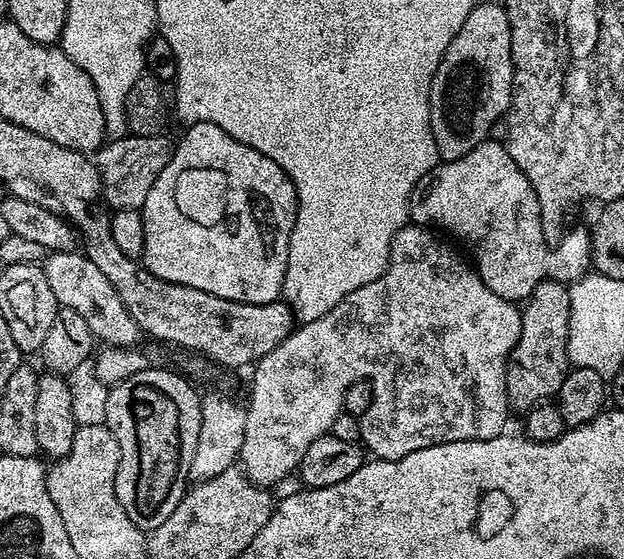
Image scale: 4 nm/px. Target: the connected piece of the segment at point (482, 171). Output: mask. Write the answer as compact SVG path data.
M493 141L481 142L471 148L467 156L459 156L459 160L438 161L437 166L431 168L431 172L427 172L427 176L423 176L419 184L415 184L409 197L408 221L418 226L430 226L438 231L446 230L451 237L458 238L469 249L468 257L483 284L491 288L495 296L503 296L503 300L521 304L529 299L533 289L541 283L539 272L544 271L543 250L550 247L543 236L541 202L535 196L535 188L529 183L527 176L523 176L515 160L511 160L504 145L500 141Z

